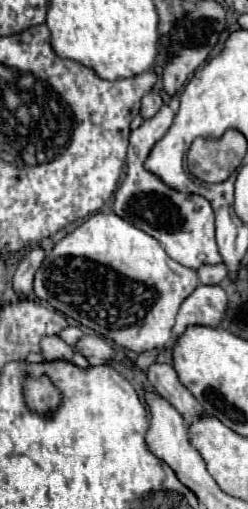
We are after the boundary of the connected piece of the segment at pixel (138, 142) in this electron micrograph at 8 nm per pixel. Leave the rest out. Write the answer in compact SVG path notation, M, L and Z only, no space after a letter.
M164 104L162 110L152 120L144 120L138 130L130 132L130 148L128 148L128 162L126 162L128 172L120 188L114 192L114 214L130 222L132 226L144 230L152 238L156 238L172 260L180 262L186 268L198 270L204 264L214 266L222 262L214 238L212 206L206 200L202 200L202 204L194 204L190 194L170 188L156 174L144 168L144 162L150 156L154 144L168 132L172 120L174 120L174 112L170 110L168 104Z

